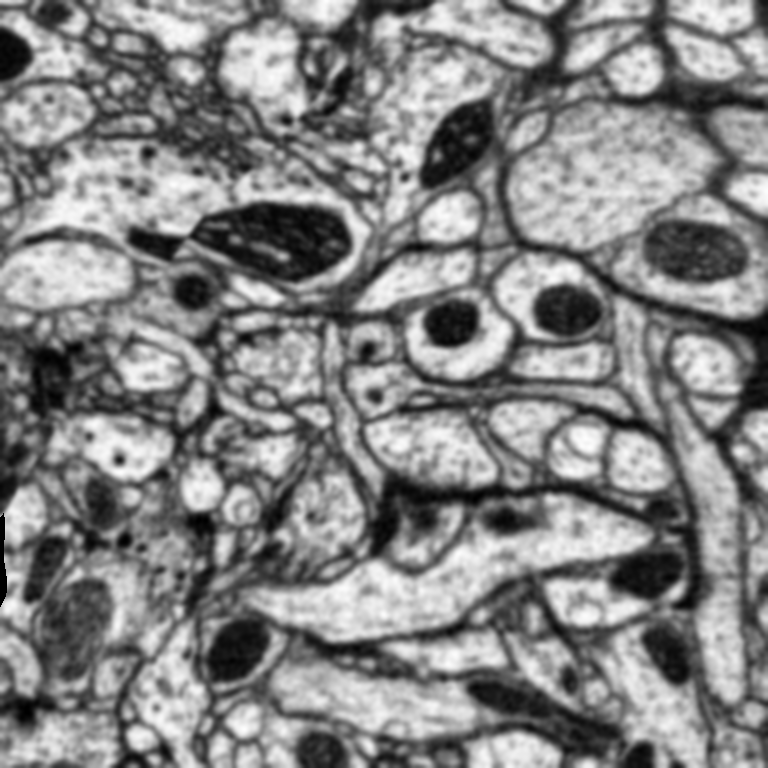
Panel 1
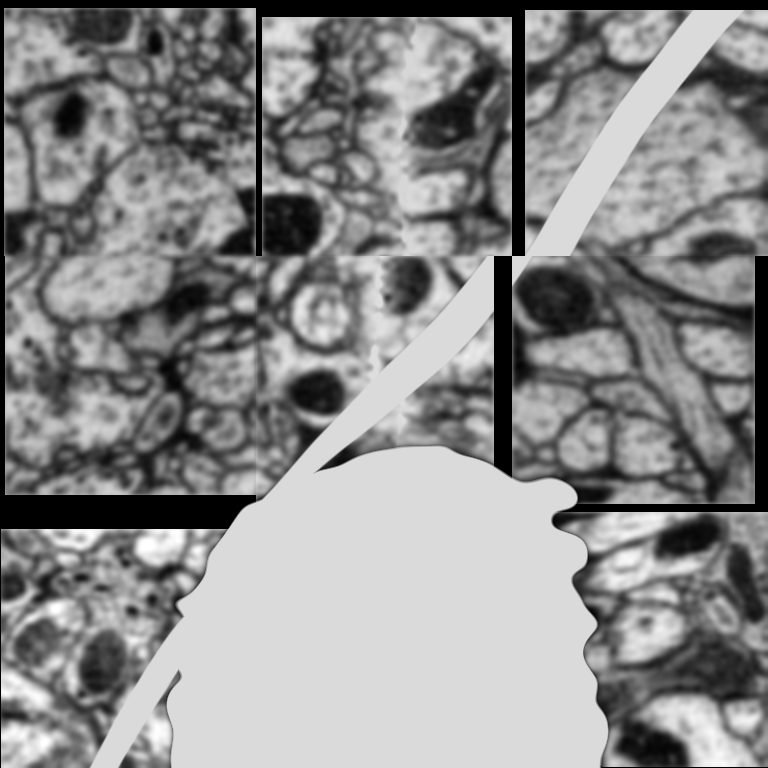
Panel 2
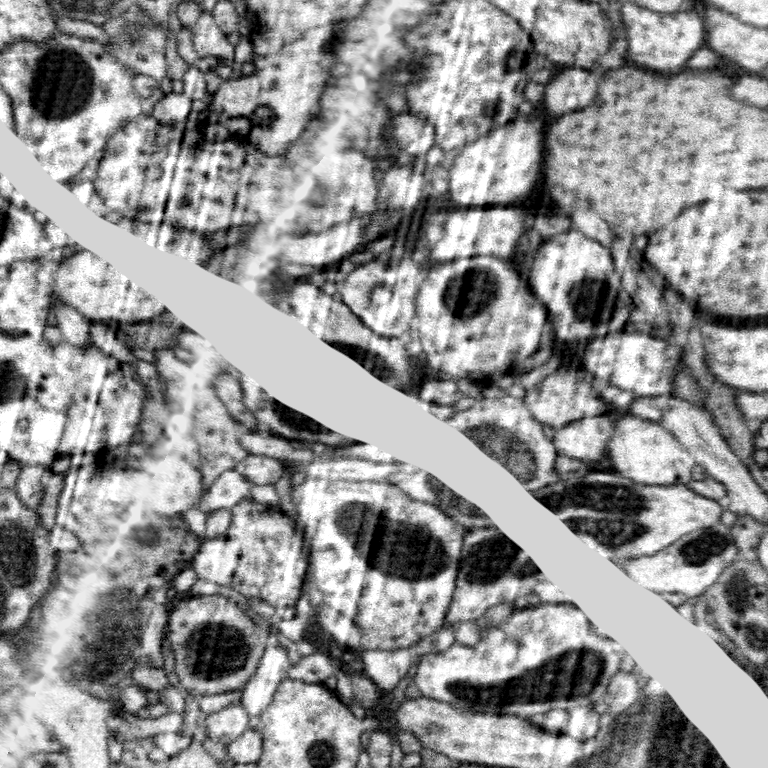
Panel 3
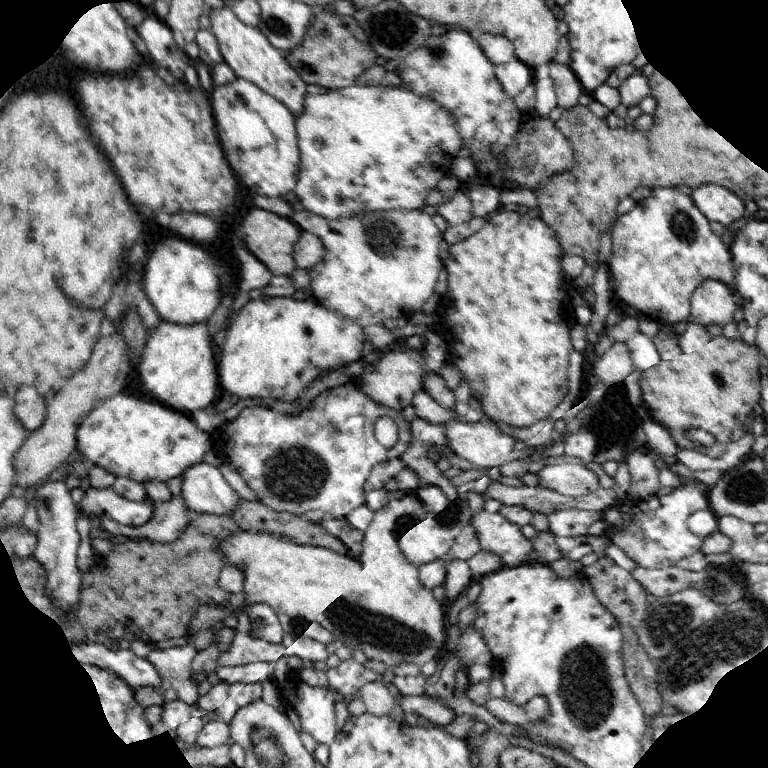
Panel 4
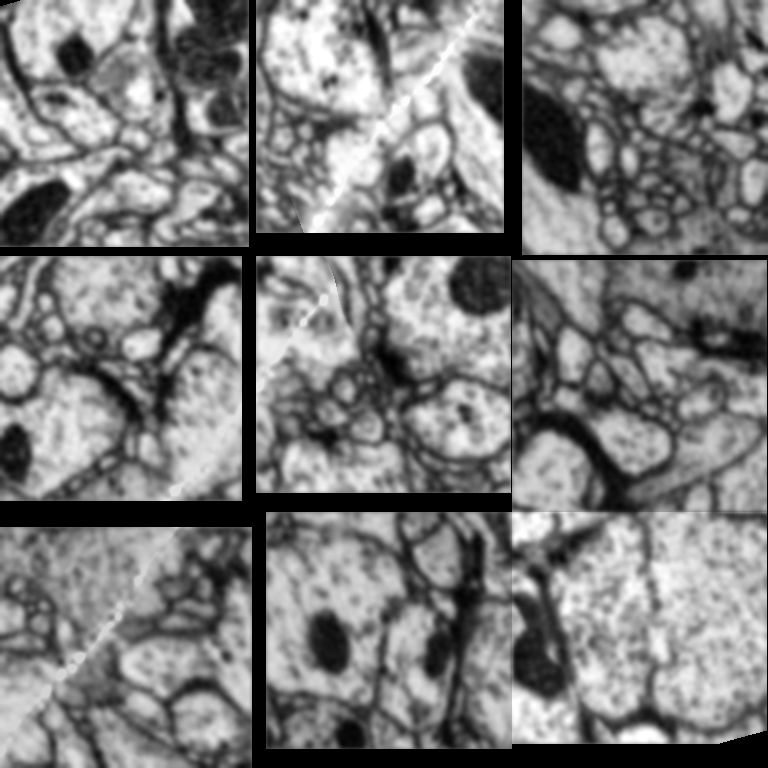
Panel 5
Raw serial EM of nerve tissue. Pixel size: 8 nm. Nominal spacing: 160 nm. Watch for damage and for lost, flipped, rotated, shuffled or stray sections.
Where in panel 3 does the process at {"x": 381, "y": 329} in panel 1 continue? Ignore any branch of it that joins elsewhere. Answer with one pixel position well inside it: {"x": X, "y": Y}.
{"x": 397, "y": 269}

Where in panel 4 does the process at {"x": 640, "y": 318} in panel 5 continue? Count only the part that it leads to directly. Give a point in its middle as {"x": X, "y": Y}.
{"x": 171, "y": 518}

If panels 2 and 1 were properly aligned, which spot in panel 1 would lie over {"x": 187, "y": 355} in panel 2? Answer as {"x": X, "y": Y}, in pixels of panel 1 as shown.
{"x": 219, "y": 327}

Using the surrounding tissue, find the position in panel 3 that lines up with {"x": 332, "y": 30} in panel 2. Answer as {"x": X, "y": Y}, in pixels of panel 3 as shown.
{"x": 354, "y": 22}

